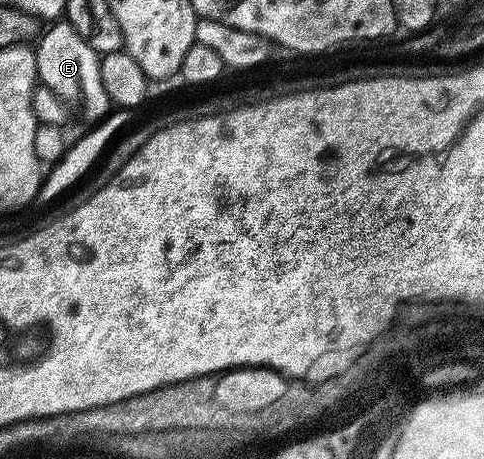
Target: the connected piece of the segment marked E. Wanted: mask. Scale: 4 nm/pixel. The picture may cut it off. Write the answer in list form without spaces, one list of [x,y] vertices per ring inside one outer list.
[[[57,21],[50,27],[53,28],[45,36],[40,36],[41,44],[36,44],[35,47],[38,80],[68,104],[78,103],[85,110],[87,118],[100,120],[103,115],[101,103],[108,104],[109,98],[103,89],[100,74],[95,70],[99,63],[97,52],[91,49],[91,45],[87,45],[83,37],[79,37],[79,33],[75,33],[68,21]]]

